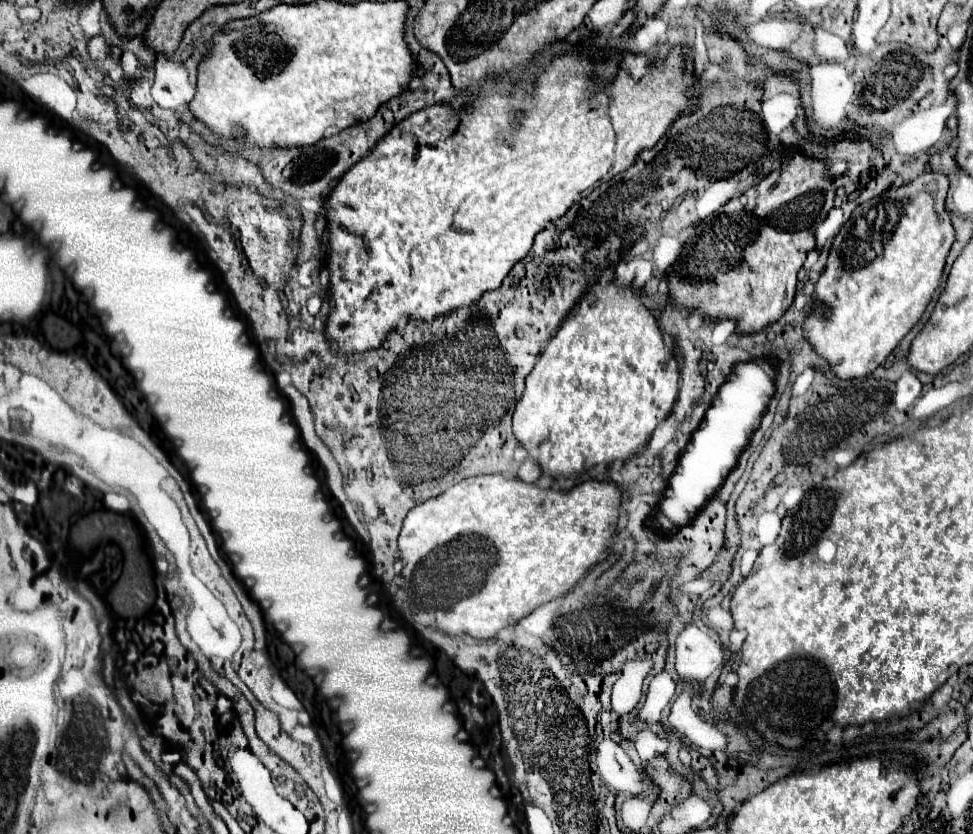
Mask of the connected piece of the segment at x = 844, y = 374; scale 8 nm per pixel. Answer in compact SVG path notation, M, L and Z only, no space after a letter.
M924 172L910 184L862 202L840 228L832 242L826 268L822 270L810 310L804 316L802 336L824 358L838 380L854 380L872 374L898 342L912 330L934 296L954 242L950 214L944 208L948 178L942 172Z

